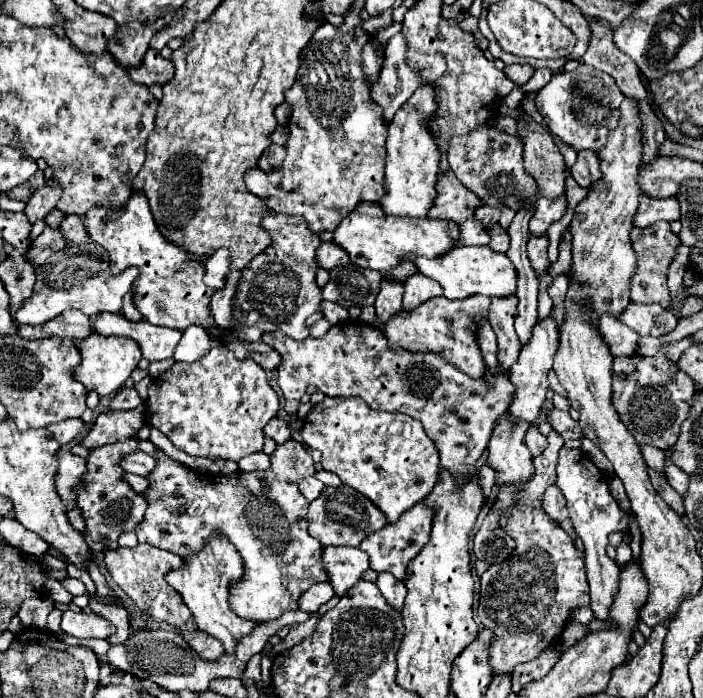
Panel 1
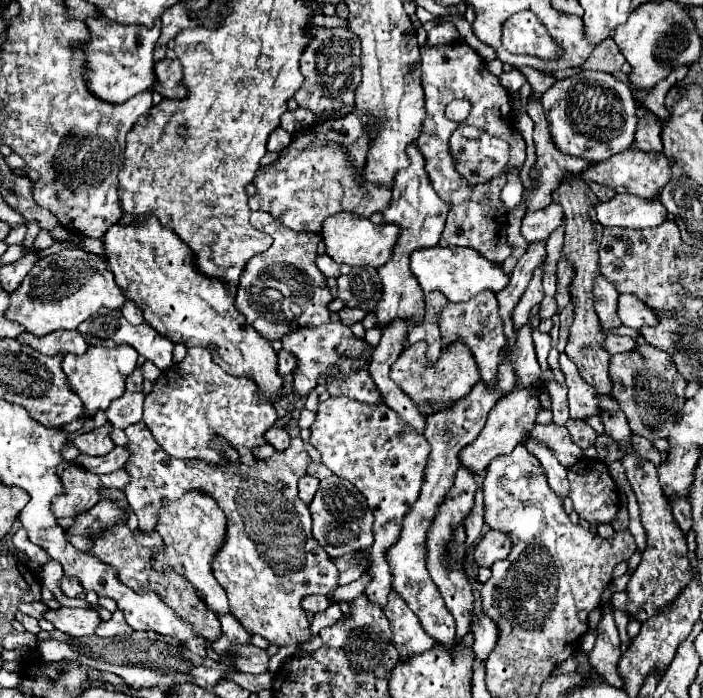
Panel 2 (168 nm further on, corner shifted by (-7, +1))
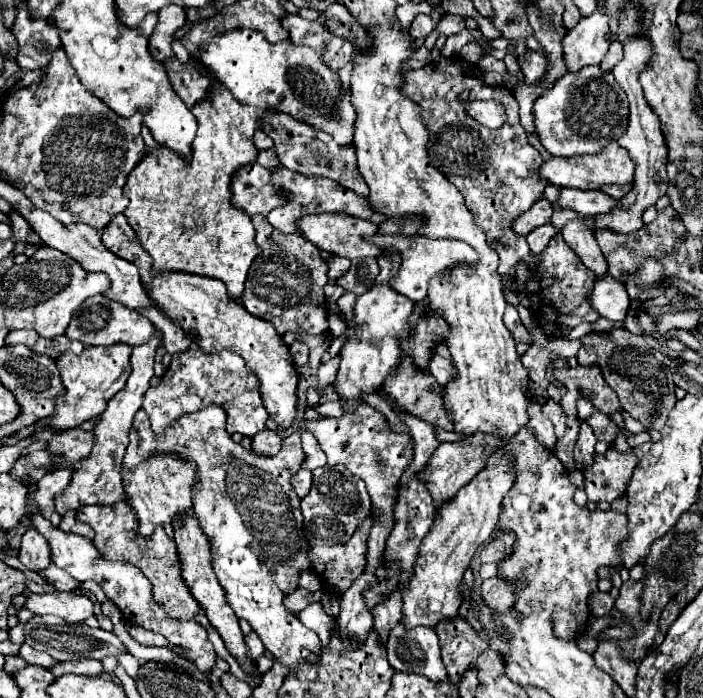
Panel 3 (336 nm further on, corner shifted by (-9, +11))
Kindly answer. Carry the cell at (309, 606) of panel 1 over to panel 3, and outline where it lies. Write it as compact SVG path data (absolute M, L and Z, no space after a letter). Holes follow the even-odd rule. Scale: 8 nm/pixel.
M298 588L296 592L292 592L292 594L288 594L288 596L284 598L284 606L286 606L290 612L298 614L298 612L304 610L310 602L320 600L320 598L322 598L322 592L308 592L308 590Z

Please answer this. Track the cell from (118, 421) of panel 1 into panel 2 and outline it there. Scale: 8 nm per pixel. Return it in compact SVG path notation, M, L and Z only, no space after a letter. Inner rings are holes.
M106 422L104 426L84 432L80 436L76 436L72 440L72 444L82 452L82 454L90 454L90 456L106 456L108 452L114 450L114 440L110 438L110 432L114 430L114 426L110 422Z

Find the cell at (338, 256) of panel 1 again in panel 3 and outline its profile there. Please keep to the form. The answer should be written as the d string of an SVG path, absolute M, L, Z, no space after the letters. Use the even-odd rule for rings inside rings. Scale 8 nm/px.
M330 256L326 262L328 262L328 278L330 278L330 280L340 278L340 276L350 268L350 260L348 260L348 258Z

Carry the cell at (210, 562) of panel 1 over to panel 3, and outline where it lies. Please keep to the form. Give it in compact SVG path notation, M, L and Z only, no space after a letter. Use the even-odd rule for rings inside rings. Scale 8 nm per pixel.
M172 452L150 456L146 462L140 462L136 468L132 468L132 472L124 472L124 468L120 468L120 476L122 476L122 488L126 490L124 502L136 512L140 524L138 528L140 536L150 536L156 526L172 522L176 512L184 512L192 508L192 486L196 482L196 466L188 464L188 460L180 460L180 456L172 456Z

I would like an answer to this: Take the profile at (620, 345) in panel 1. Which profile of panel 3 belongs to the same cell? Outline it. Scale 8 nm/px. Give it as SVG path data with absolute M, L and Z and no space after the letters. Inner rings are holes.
M582 218L570 220L560 230L564 242L580 256L586 268L590 268L596 276L604 276L608 272L608 264L604 262L604 256L596 244L594 232L584 224Z

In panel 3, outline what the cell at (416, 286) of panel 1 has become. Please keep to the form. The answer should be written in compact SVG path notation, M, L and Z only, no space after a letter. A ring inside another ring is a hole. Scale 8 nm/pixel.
M436 344L432 360L430 360L430 374L436 378L440 386L448 384L448 380L456 378L456 368L452 368L452 356L446 346Z

